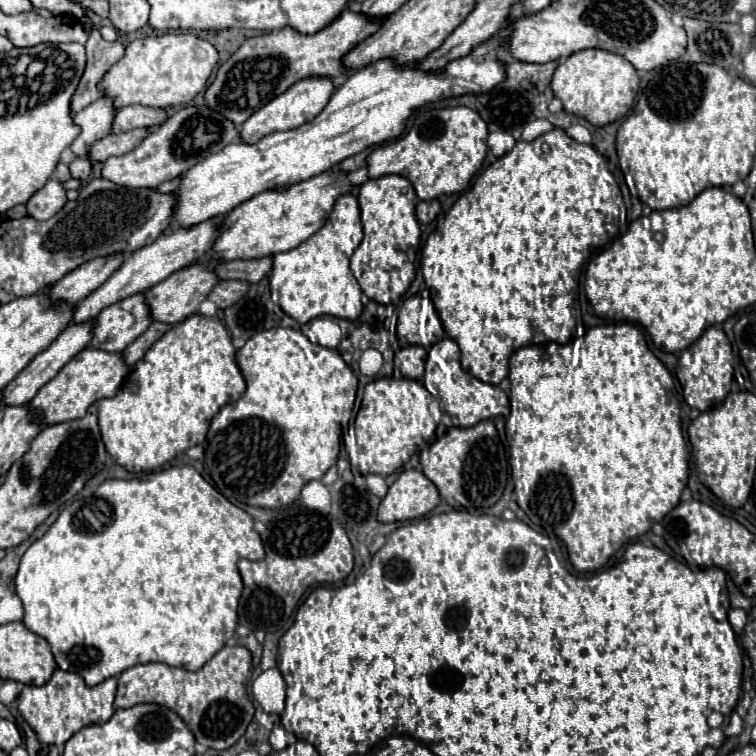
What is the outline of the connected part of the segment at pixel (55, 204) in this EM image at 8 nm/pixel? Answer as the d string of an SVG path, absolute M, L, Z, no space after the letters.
M50 179L40 191L34 193L34 197L26 203L28 215L32 215L38 221L46 221L54 217L62 207L66 205L66 191L62 185L54 179Z

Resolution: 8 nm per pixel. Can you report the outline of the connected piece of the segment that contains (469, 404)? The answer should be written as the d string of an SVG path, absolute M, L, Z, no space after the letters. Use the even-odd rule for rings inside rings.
M442 339L430 347L427 357L423 385L429 393L440 400L442 411L452 417L452 423L456 427L472 427L484 419L496 417L496 415L508 415L510 413L510 403L508 395L490 383L482 383L480 379L468 375L460 367L460 349L452 339Z

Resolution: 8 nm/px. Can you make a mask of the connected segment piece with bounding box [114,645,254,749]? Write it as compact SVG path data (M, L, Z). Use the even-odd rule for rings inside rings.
M224 645L202 669L186 671L166 663L134 665L120 673L116 709L134 707L138 703L156 703L174 709L190 727L196 741L204 747L232 747L246 731L254 717L254 705L248 695L248 679L252 671L252 655L246 647Z

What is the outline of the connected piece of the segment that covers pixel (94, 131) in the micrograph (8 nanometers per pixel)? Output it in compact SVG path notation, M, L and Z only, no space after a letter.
M102 97L92 105L88 105L86 109L82 109L80 113L76 113L74 123L80 127L80 135L70 145L72 153L76 157L86 157L90 147L110 133L112 121L114 121L114 107L108 97Z

